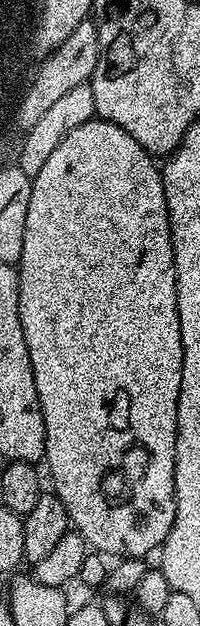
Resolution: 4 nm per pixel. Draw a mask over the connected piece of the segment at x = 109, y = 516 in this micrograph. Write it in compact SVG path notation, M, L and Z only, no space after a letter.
M94 116L94 117L93 117L93 119L91 119L91 121L89 121L89 122L88 122L88 123L87 123L87 124L79 124L79 128L75 128L75 132L67 132L67 136L63 136L63 140L62 140L62 141L61 141L61 143L60 143L60 144L59 144L59 148L55 148L55 152L51 152L51 157L49 157L49 158L48 158L48 159L47 159L47 164L43 164L43 168L42 168L42 170L40 170L40 171L39 171L39 172L38 172L38 174L37 174L37 175L36 175L36 176L34 176L34 177L33 177L33 178L32 178L32 179L33 179L33 187L32 187L32 188L31 188L31 200L30 200L30 201L29 201L29 203L28 203L28 204L27 204L27 228L26 228L26 229L25 229L25 231L24 231L24 232L23 232L23 256L22 256L22 258L21 258L21 261L20 261L20 263L19 263L19 277L18 277L18 279L17 279L17 295L18 295L18 296L19 296L19 320L20 320L20 321L21 321L21 327L22 327L22 328L23 328L23 336L24 336L24 337L25 337L25 339L26 339L26 340L27 340L27 352L28 352L28 353L29 353L29 355L30 355L30 356L31 356L31 372L32 372L32 373L33 373L33 375L34 375L34 376L35 376L35 392L36 392L36 393L37 393L37 395L38 395L38 396L39 396L39 404L40 404L40 405L41 405L41 411L42 411L42 412L43 412L43 424L44 424L44 425L45 425L45 457L44 457L44 459L43 459L43 462L44 462L44 465L46 465L46 464L47 464L47 465L49 465L49 474L50 474L50 476L51 476L51 477L53 477L53 486L51 486L51 490L52 490L52 493L54 493L54 494L56 494L56 495L57 495L57 499L58 499L58 500L59 500L59 501L60 501L60 502L61 502L61 503L62 503L62 504L63 504L63 508L67 508L67 516L68 516L68 517L69 517L69 520L70 520L70 523L71 523L71 526L72 526L72 529L73 529L73 530L74 530L74 531L76 531L76 533L78 533L78 534L80 534L80 535L81 535L81 537L82 537L82 538L84 538L84 540L85 540L85 545L86 545L86 547L89 547L89 548L92 548L92 549L93 549L93 550L94 550L94 551L97 551L97 552L100 552L100 553L101 553L101 554L102 554L102 555L105 555L105 556L110 556L110 555L109 555L109 554L118 554L118 555L117 555L117 556L116 556L116 557L117 557L117 558L118 558L118 559L121 559L121 560L122 560L122 559L124 559L124 558L142 558L142 559L144 559L144 558L145 558L145 557L146 557L146 556L149 556L149 553L151 553L151 552L152 552L152 550L153 550L153 549L155 549L155 548L156 548L156 546L157 546L157 549L158 549L158 548L161 548L161 547L164 547L164 545L165 545L165 541L166 541L166 540L167 540L167 536L168 536L168 535L169 535L169 533L170 533L170 532L171 532L171 528L172 528L172 527L173 527L173 525L174 525L174 524L175 524L175 440L176 440L176 439L177 439L177 401L178 401L178 400L179 400L179 388L180 388L180 387L181 387L181 381L182 381L182 380L183 380L183 340L182 340L182 339L181 339L181 329L180 329L180 328L179 328L179 308L178 308L178 307L177 307L177 277L176 277L176 276L175 276L175 260L174 260L174 259L173 259L173 241L172 241L172 240L171 240L171 228L170 228L170 227L169 227L169 213L168 213L168 212L167 212L167 200L166 200L166 199L165 199L165 189L164 189L164 188L163 188L163 180L162 180L162 179L161 179L161 170L160 170L160 169L159 169L159 166L156 166L156 164L155 164L155 163L153 163L153 162L156 162L156 161L155 161L155 158L154 158L154 155L152 155L152 154L148 154L148 152L146 152L146 150L144 150L144 149L143 149L143 148L142 148L142 146L140 146L140 144L139 144L139 143L138 143L138 142L137 142L137 141L136 141L136 140L134 140L134 139L133 139L133 138L132 138L132 137L131 137L131 136L127 136L127 132L123 132L123 128L119 128L119 127L118 127L118 126L116 126L116 125L115 125L115 124L111 124L111 123L110 123L110 122L105 122L105 121L104 121L104 120L103 120L103 119L102 119L102 118L99 118L99 117L96 117L96 116Z

